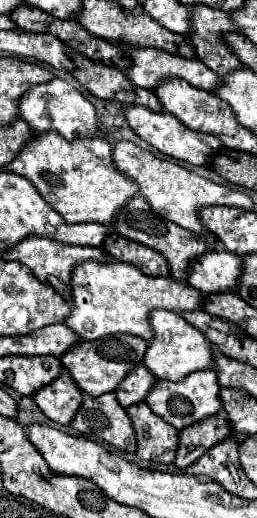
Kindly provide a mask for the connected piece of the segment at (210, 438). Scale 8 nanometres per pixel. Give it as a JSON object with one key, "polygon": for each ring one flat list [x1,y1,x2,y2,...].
{"polygon":[[208,417,202,423,196,423,194,427,186,427,180,431,180,447,176,453,176,467,186,469,192,465,200,455,210,451,216,443,222,443,222,439,230,439,232,429,226,417]]}

